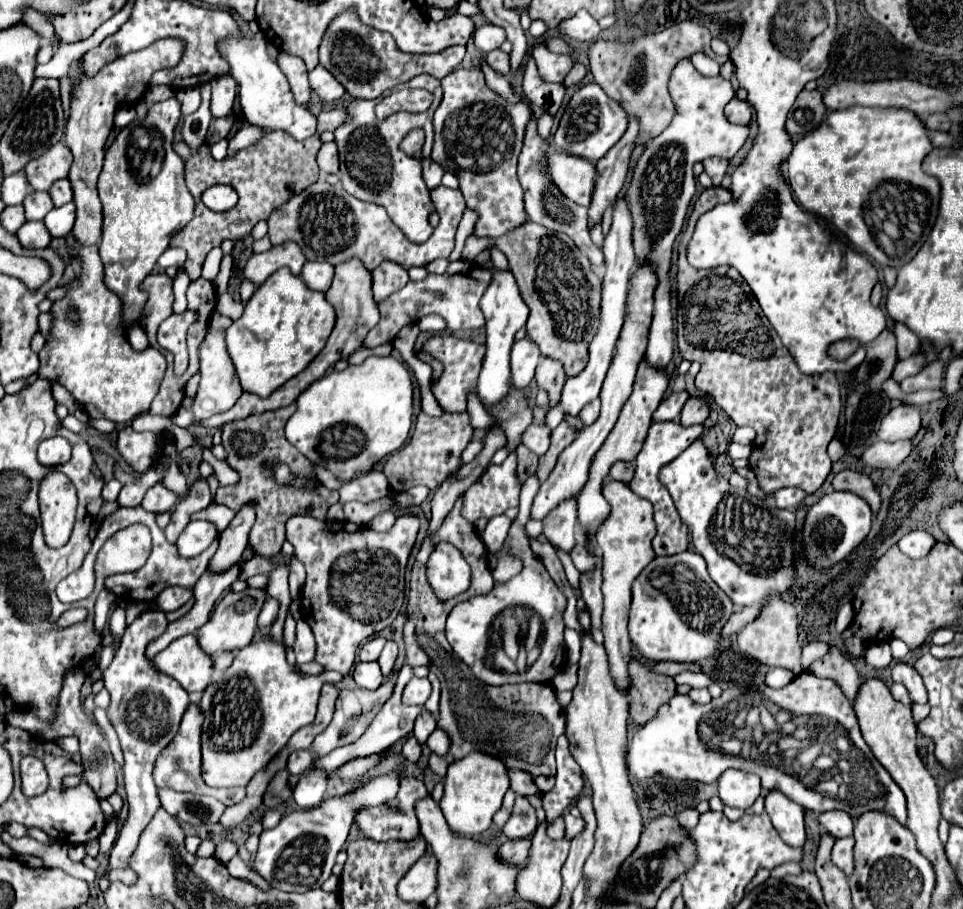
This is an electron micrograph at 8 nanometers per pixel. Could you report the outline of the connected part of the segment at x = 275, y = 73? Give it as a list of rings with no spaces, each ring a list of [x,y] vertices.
[[[258,31],[252,37],[238,35],[238,37],[226,37],[218,43],[220,55],[228,61],[230,65],[230,75],[238,83],[238,95],[242,103],[244,117],[252,125],[260,125],[266,129],[282,129],[288,131],[294,139],[304,141],[316,133],[316,115],[308,111],[306,107],[300,107],[294,103],[292,91],[288,87],[288,81],[276,61],[268,55],[266,51],[266,37],[262,31]]]

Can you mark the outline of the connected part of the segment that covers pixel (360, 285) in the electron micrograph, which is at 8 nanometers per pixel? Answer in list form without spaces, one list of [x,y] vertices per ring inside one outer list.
[[[352,259],[352,261],[348,261],[348,263],[340,263],[340,267],[336,267],[336,275],[334,275],[334,281],[332,281],[332,287],[328,289],[328,293],[326,293],[326,299],[328,299],[328,303],[334,307],[334,311],[336,311],[336,325],[334,325],[334,329],[332,329],[332,335],[328,337],[328,341],[326,341],[326,347],[316,355],[316,359],[300,373],[300,375],[296,375],[294,379],[290,379],[288,383],[284,383],[284,387],[280,387],[280,389],[276,389],[268,399],[256,399],[256,395],[248,395],[248,393],[242,393],[242,399],[240,399],[240,403],[236,403],[232,409],[228,409],[228,411],[224,411],[224,413],[218,413],[218,415],[214,415],[212,419],[206,419],[204,423],[200,423],[200,425],[204,425],[204,427],[222,427],[222,425],[226,425],[226,423],[230,423],[230,421],[238,421],[238,419],[246,419],[248,415],[252,415],[252,413],[264,413],[264,411],[274,411],[274,409],[280,409],[280,407],[288,407],[290,403],[294,403],[296,399],[298,399],[298,395],[306,389],[306,387],[310,387],[316,379],[320,379],[336,361],[340,361],[340,359],[348,359],[358,347],[362,347],[362,339],[364,339],[364,335],[378,323],[378,319],[380,319],[380,313],[378,313],[378,307],[376,307],[376,303],[374,303],[374,297],[372,297],[372,275],[370,275],[370,271],[358,261],[358,259]]]

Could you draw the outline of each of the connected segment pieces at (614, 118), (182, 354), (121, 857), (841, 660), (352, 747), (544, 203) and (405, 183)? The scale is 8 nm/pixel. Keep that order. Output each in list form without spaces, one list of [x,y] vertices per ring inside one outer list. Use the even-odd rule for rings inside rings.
[[[594,81],[582,83],[576,89],[576,93],[570,97],[570,101],[564,109],[558,131],[554,135],[554,143],[556,143],[558,151],[572,153],[572,155],[588,159],[588,161],[598,161],[624,135],[626,125],[628,125],[628,117],[624,115],[624,109],[614,99],[610,99],[602,91],[602,87],[598,87]]]
[[[184,311],[180,315],[168,317],[158,329],[158,343],[162,349],[168,349],[174,355],[174,373],[182,375],[188,369],[188,351],[186,351],[186,331],[196,319],[194,311]]]
[[[146,611],[142,613],[132,625],[126,627],[126,633],[122,637],[122,645],[112,659],[110,667],[104,671],[104,683],[110,691],[112,703],[108,707],[108,719],[112,721],[120,745],[124,751],[124,785],[128,793],[128,819],[120,831],[120,837],[110,853],[110,867],[126,867],[128,855],[136,849],[138,837],[142,829],[150,823],[152,815],[160,809],[160,799],[156,795],[156,785],[152,779],[154,761],[160,755],[160,751],[174,739],[178,733],[180,721],[184,711],[190,705],[188,693],[168,675],[162,675],[154,669],[152,661],[144,657],[144,647],[150,643],[156,635],[164,633],[164,627],[168,625],[162,611]]]
[[[832,647],[832,651],[828,653],[828,659],[816,661],[810,667],[810,673],[814,673],[816,677],[828,677],[828,679],[836,681],[836,685],[842,689],[842,693],[846,695],[846,699],[850,703],[854,703],[858,689],[862,685],[860,673],[852,665],[852,661],[846,659],[836,647]]]
[[[408,681],[394,685],[392,697],[386,701],[386,705],[384,705],[384,707],[380,709],[380,713],[374,717],[374,721],[370,723],[370,727],[366,729],[366,733],[364,733],[356,743],[350,743],[350,745],[346,745],[346,747],[340,747],[340,749],[332,751],[330,755],[326,755],[326,757],[322,757],[322,759],[316,759],[314,767],[316,767],[316,769],[324,769],[326,775],[330,777],[330,775],[332,775],[336,769],[340,769],[344,763],[354,761],[354,759],[362,759],[362,757],[368,757],[368,755],[374,755],[374,753],[378,753],[378,751],[386,751],[386,749],[388,749],[390,745],[394,745],[398,739],[406,737],[406,735],[412,731],[412,727],[414,727],[414,719],[416,719],[418,713],[424,709],[422,705],[410,705],[410,707],[408,707],[408,705],[402,703],[402,691],[407,683]]]
[[[532,119],[532,123],[528,123],[528,133],[526,133],[526,139],[524,139],[524,153],[520,155],[520,163],[518,163],[518,179],[520,179],[520,185],[524,189],[526,215],[534,223],[540,223],[540,225],[544,225],[544,227],[548,227],[552,231],[566,233],[576,243],[576,247],[580,247],[580,251],[588,255],[590,263],[602,265],[604,255],[592,243],[588,227],[586,227],[586,209],[572,203],[570,199],[564,199],[564,195],[560,195],[560,191],[556,191],[556,187],[552,187],[552,183],[548,183],[548,179],[544,179],[544,169],[532,171],[532,167],[536,167],[536,163],[540,163],[540,159],[544,157],[546,149],[548,149],[548,145],[536,133],[536,119]]]
[[[416,75],[408,83],[400,87],[410,87],[410,89],[426,89],[434,95],[432,107],[424,113],[394,113],[386,117],[384,121],[378,121],[374,115],[374,107],[380,99],[374,101],[364,101],[364,99],[354,99],[348,107],[346,113],[350,115],[350,123],[340,125],[334,135],[336,135],[336,145],[340,151],[340,183],[342,189],[354,195],[360,201],[368,203],[378,203],[386,207],[390,219],[396,223],[396,227],[412,241],[412,243],[422,243],[432,235],[432,227],[428,223],[428,215],[434,211],[428,187],[422,179],[422,165],[420,159],[410,157],[398,149],[400,141],[410,129],[422,127],[426,131],[426,141],[422,147],[422,157],[430,157],[432,151],[432,113],[436,111],[442,91],[440,91],[440,81],[432,75]]]

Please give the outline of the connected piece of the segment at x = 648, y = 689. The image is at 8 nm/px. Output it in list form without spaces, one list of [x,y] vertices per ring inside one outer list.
[[[632,661],[632,701],[630,701],[630,719],[638,725],[648,723],[672,695],[676,695],[676,683],[668,675],[650,671],[646,665]]]

